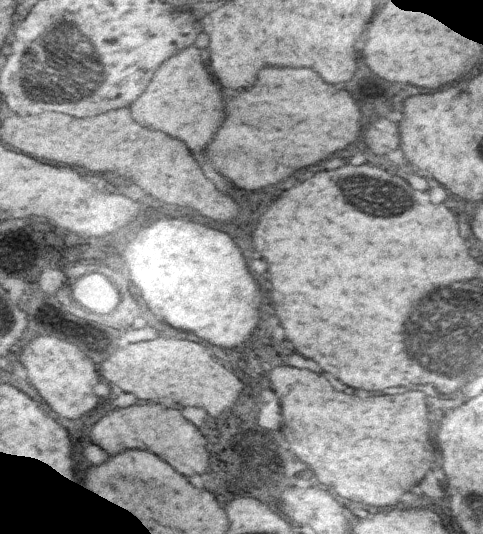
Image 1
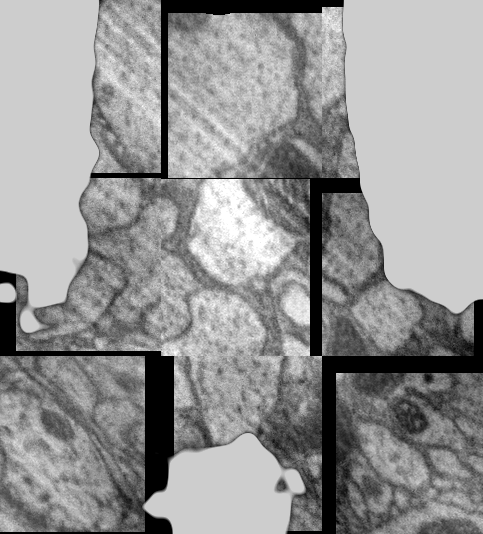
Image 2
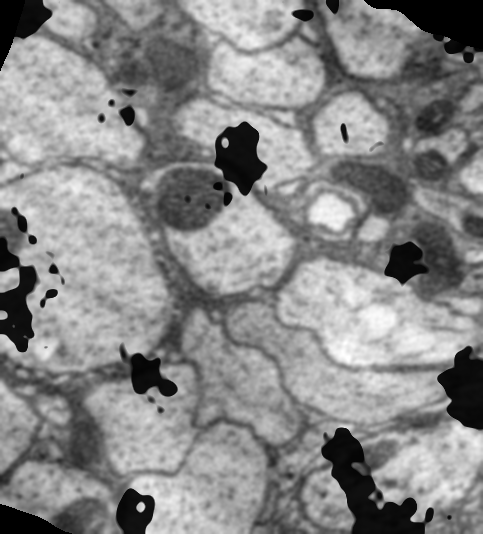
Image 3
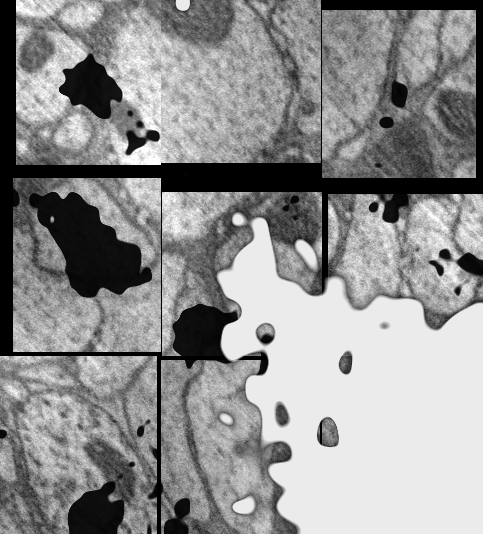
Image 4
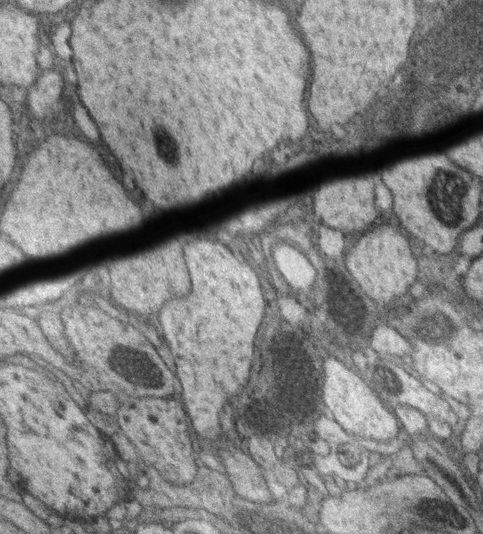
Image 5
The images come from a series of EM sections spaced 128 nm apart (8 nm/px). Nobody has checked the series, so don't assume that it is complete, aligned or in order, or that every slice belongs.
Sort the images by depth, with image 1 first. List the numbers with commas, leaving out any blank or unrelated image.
1, 4, 3, 2, 5

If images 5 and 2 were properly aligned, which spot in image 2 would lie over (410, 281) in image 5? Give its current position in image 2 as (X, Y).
(408, 313)

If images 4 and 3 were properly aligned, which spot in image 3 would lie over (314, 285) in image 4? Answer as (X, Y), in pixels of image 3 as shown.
(268, 200)

